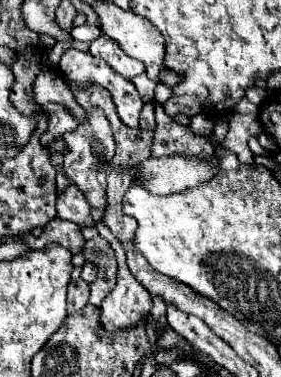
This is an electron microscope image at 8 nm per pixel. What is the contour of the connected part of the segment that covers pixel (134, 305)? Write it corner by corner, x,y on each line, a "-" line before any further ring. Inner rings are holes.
96,222
94,228
100,232
102,238
106,238
106,240
110,242
110,246
114,248
116,258
118,258
118,282
116,282
116,288
104,298
104,302
102,302
102,306
100,306
100,324
102,324
104,330
108,330
108,332
112,332
112,330
126,330
126,328
136,328
136,326
140,326
140,324
146,320
146,316
150,314
152,298
150,298
150,294
146,292
146,288
144,288
140,282
136,282
136,278
130,274
130,270
128,270
128,266
126,266
126,252
124,252
124,248
120,246
120,242
114,238
114,234
108,230
108,226
102,224
102,222

